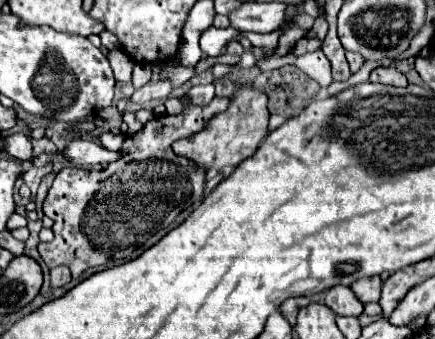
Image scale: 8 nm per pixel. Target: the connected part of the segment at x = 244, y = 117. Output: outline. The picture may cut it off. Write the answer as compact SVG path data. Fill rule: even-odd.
M239 84L239 88L231 96L231 104L227 106L225 112L215 114L201 132L181 138L173 144L173 152L179 156L191 158L195 164L207 168L207 170L223 170L225 166L237 166L245 158L249 158L263 136L267 136L267 122L269 122L269 112L267 112L267 94L253 88L253 84Z

